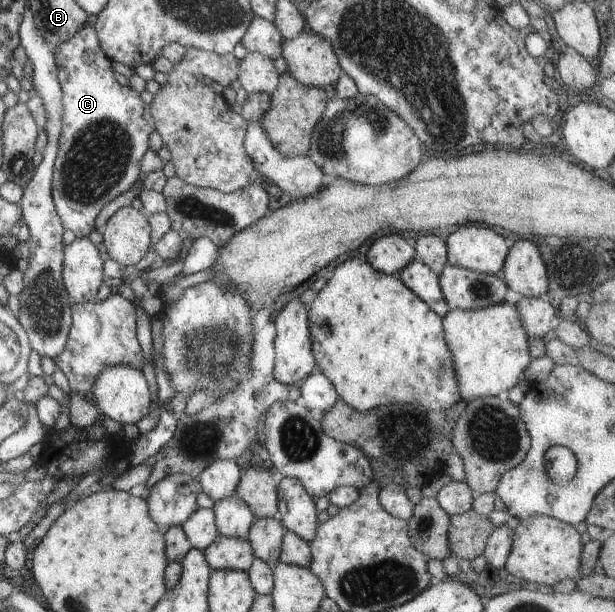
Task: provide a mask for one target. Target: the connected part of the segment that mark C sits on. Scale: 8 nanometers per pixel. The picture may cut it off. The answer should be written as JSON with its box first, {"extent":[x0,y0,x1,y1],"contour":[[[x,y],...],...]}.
{"extent":[51,25,155,238],"contour":[[[84,25],[68,41],[57,45],[53,54],[63,91],[63,126],[53,167],[51,196],[65,229],[71,229],[77,238],[83,238],[95,229],[94,219],[100,210],[138,183],[140,162],[150,148],[148,137],[155,130],[155,123],[150,106],[142,100],[140,93],[116,80],[111,59],[100,47],[94,26]]]}

